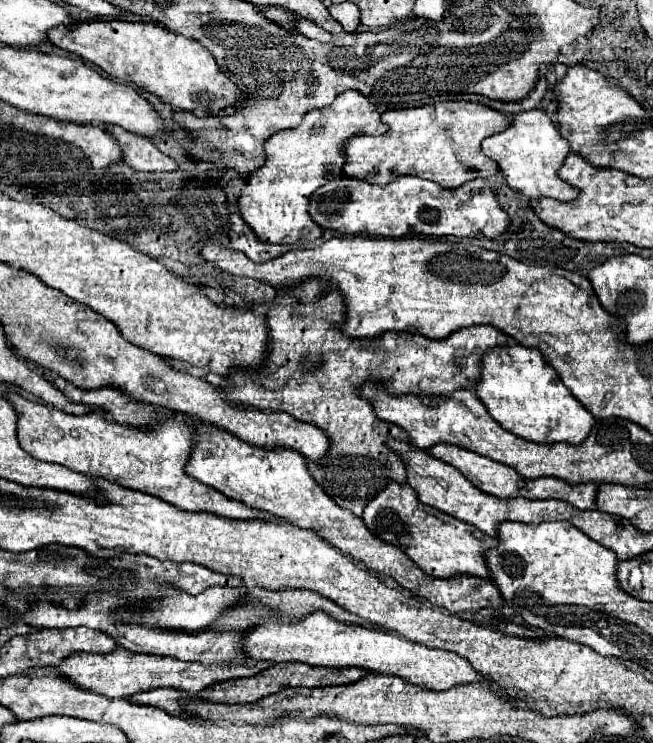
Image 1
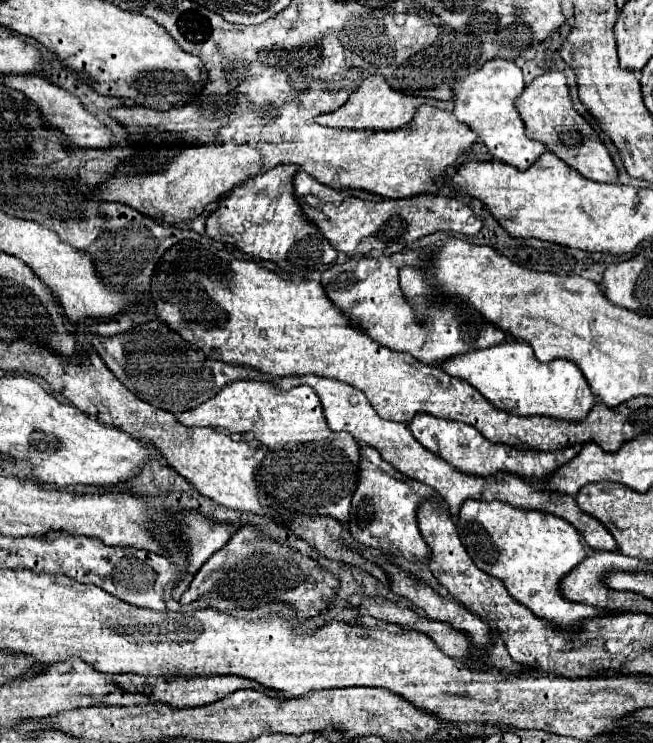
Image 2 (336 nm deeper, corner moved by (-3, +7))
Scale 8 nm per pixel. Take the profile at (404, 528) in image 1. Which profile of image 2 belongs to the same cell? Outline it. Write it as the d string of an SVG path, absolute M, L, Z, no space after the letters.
M361 444L361 472L359 484L351 502L349 532L365 548L377 548L383 554L401 556L405 560L427 560L431 550L423 540L417 526L417 510L421 502L435 500L437 494L427 484L411 480L385 462L379 452L367 444Z

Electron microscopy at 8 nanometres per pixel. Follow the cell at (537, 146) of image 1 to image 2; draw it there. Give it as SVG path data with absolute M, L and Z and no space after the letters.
M489 60L483 64L481 70L475 74L465 76L463 80L455 82L455 110L453 114L465 122L487 146L491 156L497 160L515 166L517 170L527 170L531 164L539 160L541 154L547 152L547 148L541 146L541 142L535 142L527 138L525 124L515 110L515 100L521 96L525 84L521 68L515 62L509 60Z

